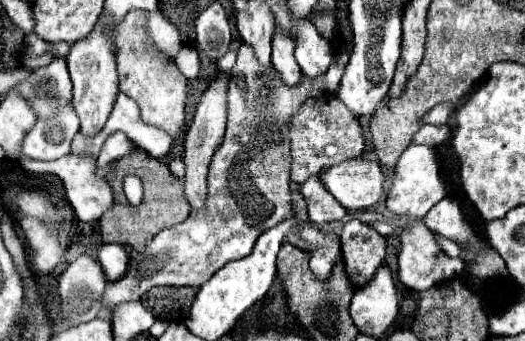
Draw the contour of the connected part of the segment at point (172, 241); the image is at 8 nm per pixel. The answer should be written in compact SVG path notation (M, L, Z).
M242 43L230 73L224 141L210 161L206 203L196 213L190 213L184 223L158 233L146 251L130 261L126 275L106 285L102 303L108 311L116 303L140 299L156 285L204 285L226 263L246 257L266 229L292 215L290 117L308 99L322 97L328 89L336 91L346 63L348 55L340 55L326 75L314 79L302 75L300 83L286 85L274 65L260 65L254 49Z

